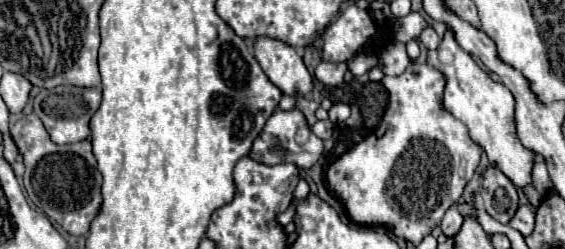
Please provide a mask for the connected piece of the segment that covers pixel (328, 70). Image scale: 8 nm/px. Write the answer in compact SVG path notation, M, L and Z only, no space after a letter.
M320 62L314 70L316 80L320 80L326 86L340 86L344 82L344 74L346 74L346 64L344 62L338 62L338 64Z

